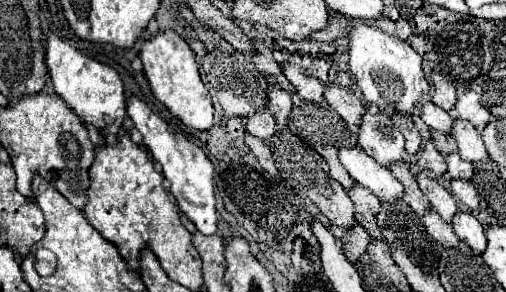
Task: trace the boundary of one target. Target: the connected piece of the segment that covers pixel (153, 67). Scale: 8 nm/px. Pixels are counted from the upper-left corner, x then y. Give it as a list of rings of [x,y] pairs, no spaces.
[[[174,29],[160,31],[160,33],[152,35],[150,39],[146,39],[140,47],[140,59],[142,59],[144,75],[148,77],[154,97],[158,101],[162,101],[170,109],[172,115],[176,115],[184,125],[198,129],[198,131],[212,127],[212,123],[214,123],[212,99],[200,79],[196,53]]]

